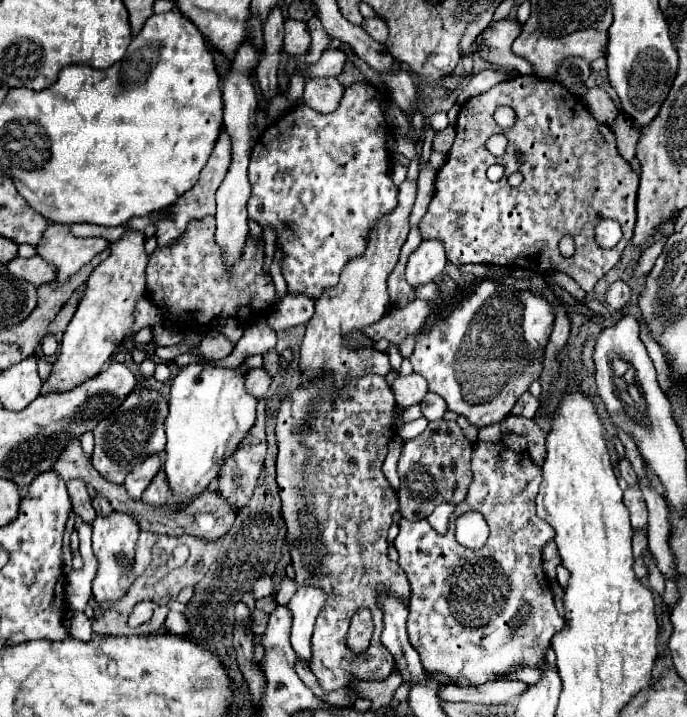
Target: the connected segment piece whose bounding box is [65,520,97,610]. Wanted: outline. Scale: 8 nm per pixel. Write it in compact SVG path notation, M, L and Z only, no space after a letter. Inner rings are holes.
M79 520L77 532L79 532L79 550L81 550L81 558L83 558L85 566L83 566L83 570L79 570L67 578L67 584L65 584L67 596L65 598L67 598L69 608L83 610L83 606L91 598L93 576L97 576L97 558L91 548L91 524L85 524Z

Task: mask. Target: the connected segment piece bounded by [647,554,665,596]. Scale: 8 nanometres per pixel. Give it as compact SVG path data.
M651 554L651 566L649 566L649 574L647 574L647 578L649 578L649 584L651 584L651 588L653 588L653 590L655 590L659 596L663 596L663 592L665 592L665 579L656 565L653 554Z

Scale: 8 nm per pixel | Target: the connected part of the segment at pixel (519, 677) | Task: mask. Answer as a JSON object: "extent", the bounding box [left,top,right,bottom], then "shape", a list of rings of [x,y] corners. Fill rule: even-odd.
{"extent":[503,666,541,684],"shape":[[[516,666],[511,672],[503,676],[504,680],[516,680],[526,684],[537,683],[539,678],[541,678],[539,670],[528,666]]]}

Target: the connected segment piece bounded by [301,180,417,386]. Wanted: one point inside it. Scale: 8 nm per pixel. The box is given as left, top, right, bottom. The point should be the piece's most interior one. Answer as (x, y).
(361, 298)

